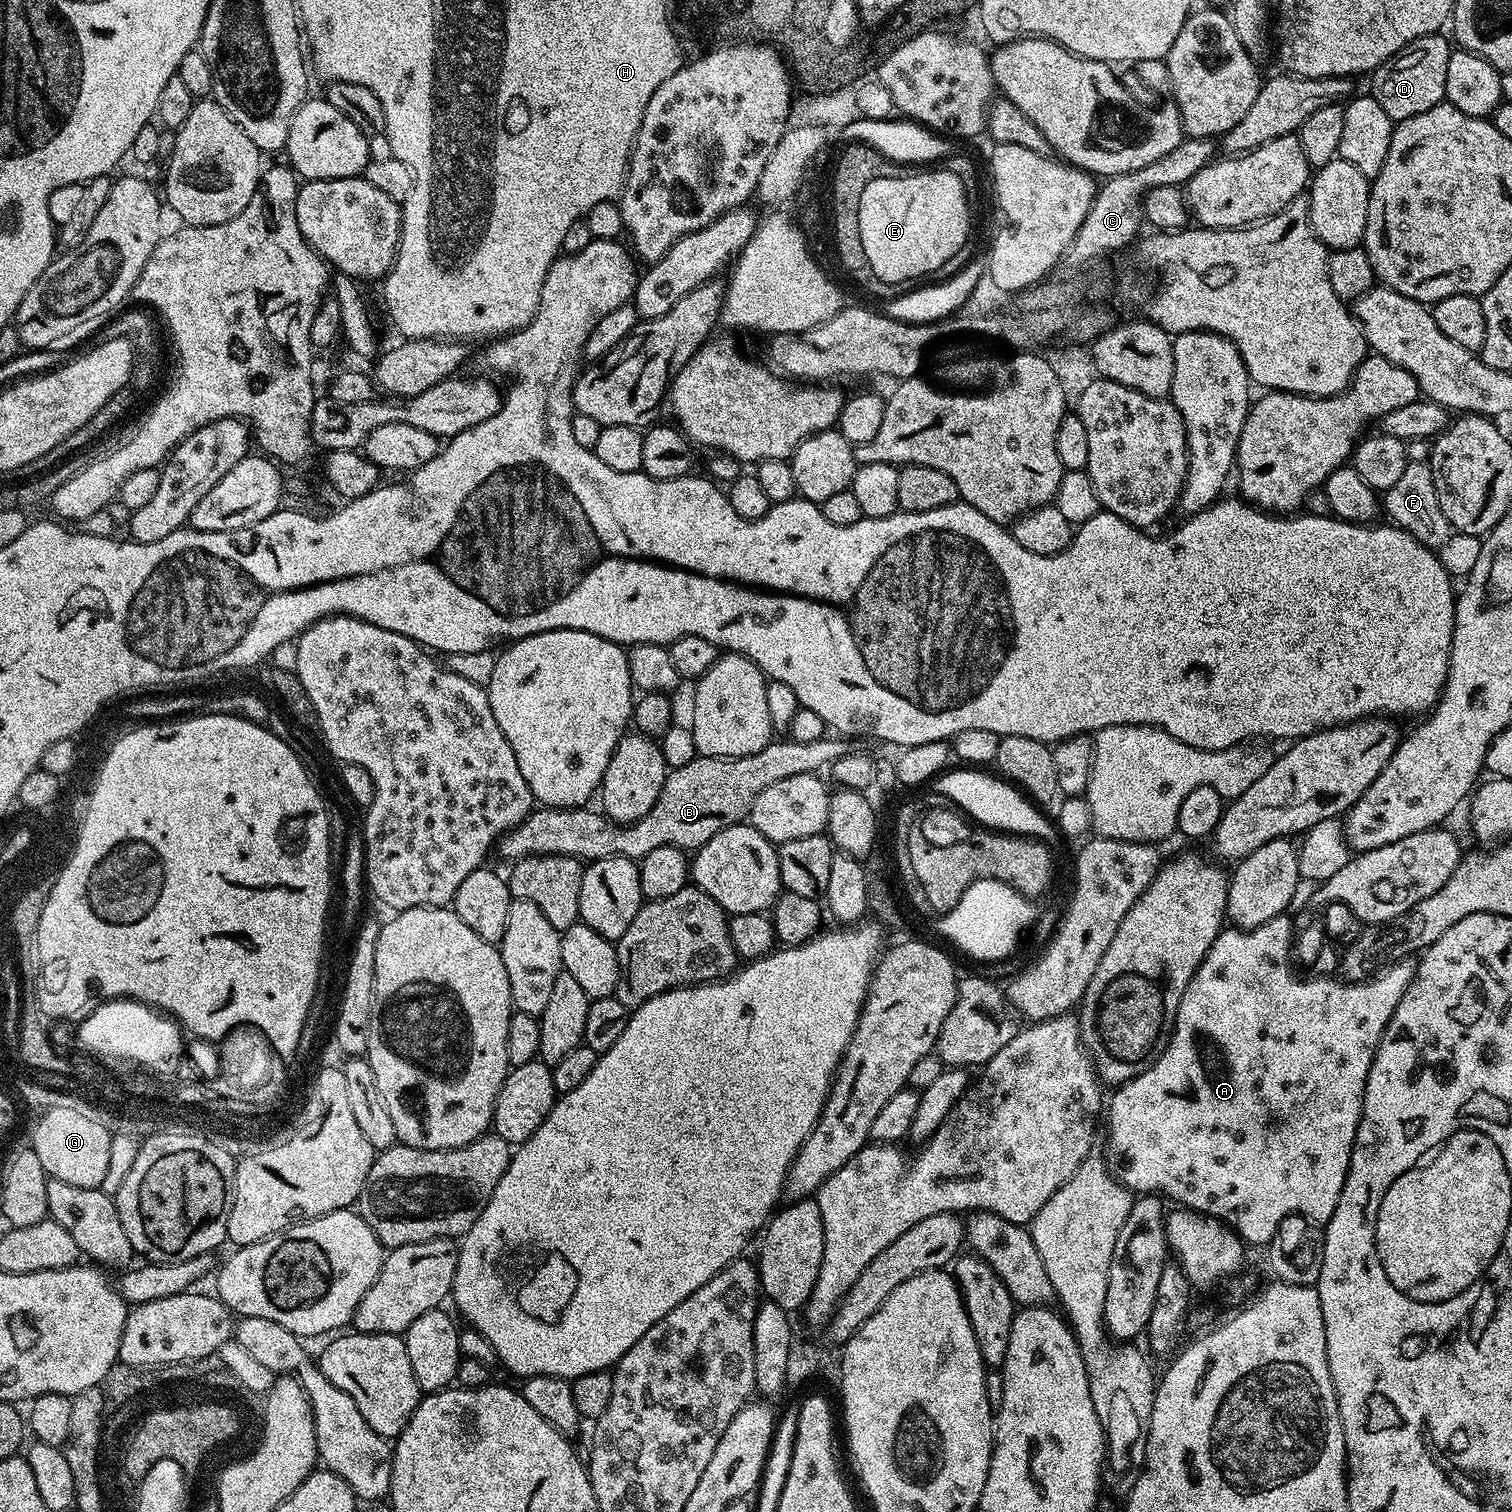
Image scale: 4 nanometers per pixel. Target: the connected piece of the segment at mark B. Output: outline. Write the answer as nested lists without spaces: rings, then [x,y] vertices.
[[[826,734],[818,742],[794,742],[790,738],[776,738],[768,743],[765,748],[758,750],[758,754],[750,754],[749,756],[739,756],[738,758],[730,758],[729,756],[702,756],[697,755],[696,759],[686,762],[686,766],[678,766],[671,769],[668,776],[664,779],[662,786],[662,794],[658,794],[658,802],[654,802],[654,806],[642,818],[638,818],[632,824],[615,824],[614,821],[608,819],[607,816],[601,814],[599,811],[588,812],[587,807],[582,808],[546,808],[543,806],[537,807],[535,810],[529,812],[528,817],[523,820],[516,828],[511,828],[505,836],[500,838],[498,845],[498,852],[508,859],[508,862],[515,862],[526,858],[527,856],[573,856],[574,859],[581,862],[591,862],[600,859],[610,858],[611,856],[625,856],[626,858],[639,862],[643,860],[646,854],[650,854],[650,850],[654,850],[658,846],[674,846],[681,850],[695,850],[701,848],[706,842],[710,842],[710,838],[714,838],[714,834],[718,834],[722,830],[726,830],[730,826],[739,824],[748,820],[748,812],[754,806],[754,798],[758,798],[758,794],[762,794],[762,790],[766,790],[766,786],[774,786],[774,782],[778,782],[782,778],[794,778],[794,774],[820,774],[823,773],[835,760],[848,755],[849,745],[843,744],[845,741],[831,740],[831,735]]]

